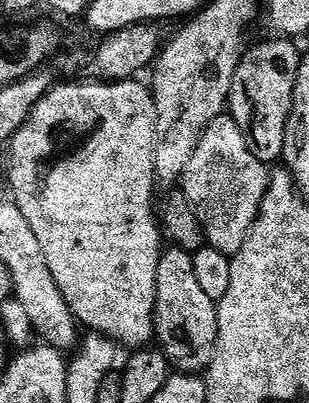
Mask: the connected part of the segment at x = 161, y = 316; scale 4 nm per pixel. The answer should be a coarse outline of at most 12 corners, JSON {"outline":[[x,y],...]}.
{"outline":[[161,252],[153,333],[170,368],[201,373],[219,337],[217,303],[190,252]]}

